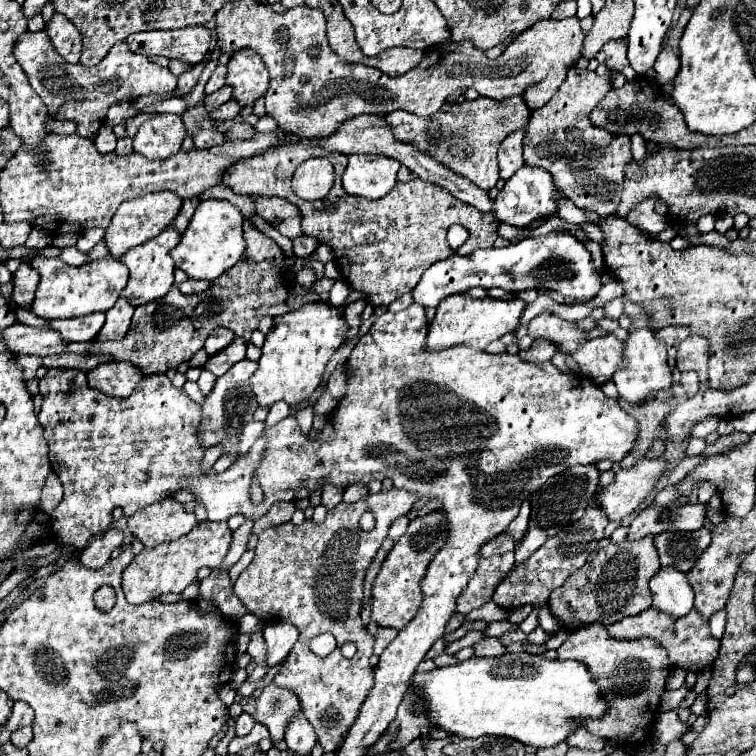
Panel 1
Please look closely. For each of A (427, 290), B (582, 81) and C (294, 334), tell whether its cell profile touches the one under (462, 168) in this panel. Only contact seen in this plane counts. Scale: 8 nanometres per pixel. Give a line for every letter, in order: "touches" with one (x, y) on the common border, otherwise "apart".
A: apart
B: touches (528, 119)
C: apart

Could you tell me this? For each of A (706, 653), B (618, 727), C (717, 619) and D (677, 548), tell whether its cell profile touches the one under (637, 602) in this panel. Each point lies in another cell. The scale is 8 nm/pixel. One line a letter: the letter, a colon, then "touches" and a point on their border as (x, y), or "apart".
A: touches (630, 615)
B: touches (591, 623)
C: apart
D: touches (657, 551)

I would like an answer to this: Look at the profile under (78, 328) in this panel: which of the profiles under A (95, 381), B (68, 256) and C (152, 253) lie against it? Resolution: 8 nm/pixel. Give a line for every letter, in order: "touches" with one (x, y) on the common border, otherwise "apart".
A: apart
B: apart
C: apart

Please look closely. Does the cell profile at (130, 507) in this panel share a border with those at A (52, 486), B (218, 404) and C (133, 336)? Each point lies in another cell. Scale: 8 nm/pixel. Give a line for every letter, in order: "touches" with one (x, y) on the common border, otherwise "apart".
A: touches (63, 491)
B: touches (198, 429)
C: touches (153, 373)

